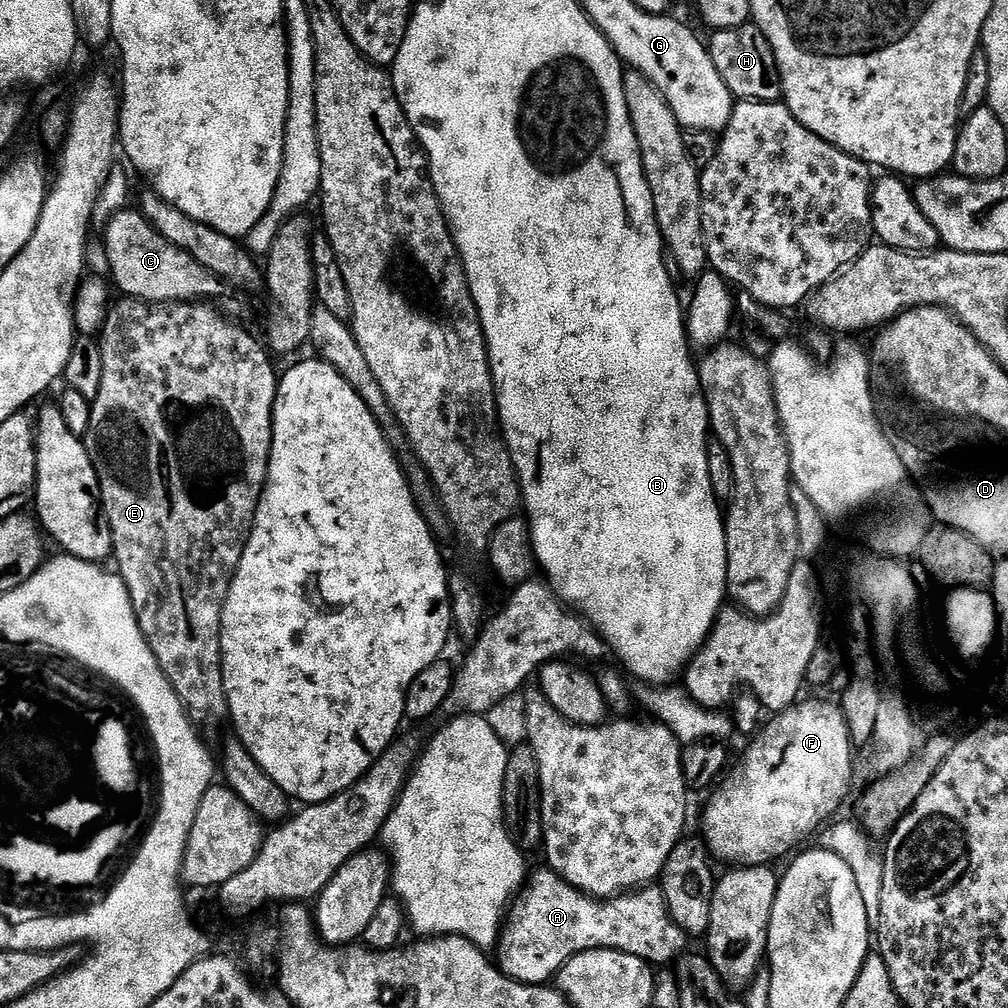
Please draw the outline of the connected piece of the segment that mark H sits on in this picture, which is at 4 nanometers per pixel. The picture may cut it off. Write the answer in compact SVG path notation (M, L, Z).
M751 23L741 28L721 28L711 33L712 40L707 41L708 53L712 55L714 70L722 74L722 82L726 82L737 101L761 100L776 102L781 99L780 71L774 58L774 50L762 34L762 30Z

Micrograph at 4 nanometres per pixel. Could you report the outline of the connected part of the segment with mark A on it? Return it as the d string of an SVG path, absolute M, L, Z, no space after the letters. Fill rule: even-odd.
M543 871L527 877L498 937L498 967L511 980L547 985L567 960L591 948L613 948L641 956L653 966L671 965L688 948L689 937L672 921L659 887L603 900L585 896L554 871Z

